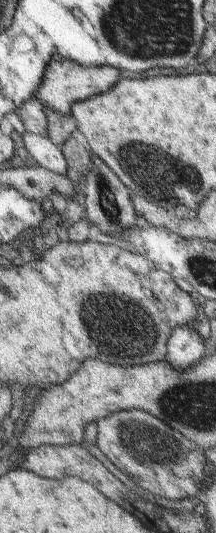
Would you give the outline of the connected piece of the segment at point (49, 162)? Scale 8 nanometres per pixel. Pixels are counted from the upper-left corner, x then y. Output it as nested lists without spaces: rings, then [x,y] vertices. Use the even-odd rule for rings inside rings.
[[[28,131],[23,134],[23,138],[26,149],[38,166],[61,175],[68,172],[69,162],[66,155],[52,139]]]

